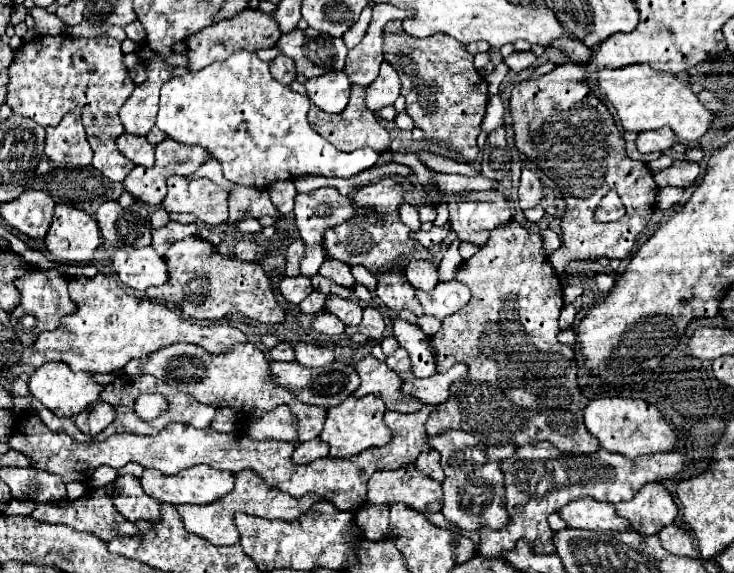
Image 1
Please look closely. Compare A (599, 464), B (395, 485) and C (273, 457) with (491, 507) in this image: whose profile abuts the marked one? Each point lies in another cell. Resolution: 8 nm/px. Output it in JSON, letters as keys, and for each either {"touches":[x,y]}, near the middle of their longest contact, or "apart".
{"A":{"touches":[505,495]},"B":{"touches":[443,496]},"C":{"touches":[429,442]}}

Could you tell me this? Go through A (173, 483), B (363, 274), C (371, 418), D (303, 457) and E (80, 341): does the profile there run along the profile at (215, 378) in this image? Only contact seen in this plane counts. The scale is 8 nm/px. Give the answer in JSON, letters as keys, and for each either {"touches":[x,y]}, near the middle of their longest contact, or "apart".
{"A":"apart","B":"apart","C":{"touches":[324,422]},"D":{"touches":[308,439]},"E":{"touches":[186,342]}}

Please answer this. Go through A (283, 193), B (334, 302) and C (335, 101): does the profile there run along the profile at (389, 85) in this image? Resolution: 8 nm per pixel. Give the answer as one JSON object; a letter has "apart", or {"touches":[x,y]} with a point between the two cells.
{"A":"apart","B":"apart","C":"apart"}

